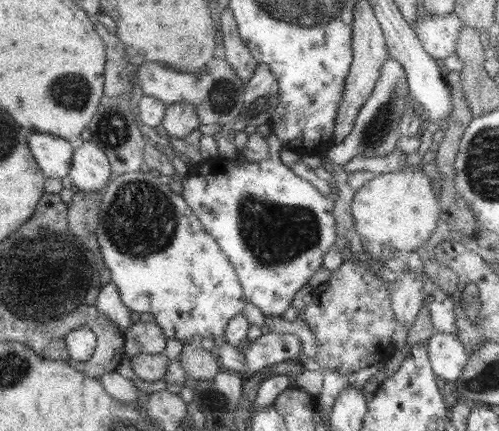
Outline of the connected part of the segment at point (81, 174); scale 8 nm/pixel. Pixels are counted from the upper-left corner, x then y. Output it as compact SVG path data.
M79 141L73 149L69 176L74 190L103 192L112 175L106 153L92 141Z

